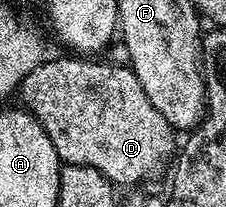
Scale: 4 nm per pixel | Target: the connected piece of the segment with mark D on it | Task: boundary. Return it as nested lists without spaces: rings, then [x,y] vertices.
[[[87,56],[67,57],[71,58],[48,57],[47,61],[41,63],[37,68],[33,68],[33,72],[29,72],[29,76],[25,76],[25,80],[17,91],[18,97],[23,97],[22,105],[43,123],[49,140],[53,140],[53,148],[57,148],[57,156],[60,161],[69,166],[97,168],[97,172],[101,172],[112,184],[119,188],[131,186],[134,182],[139,182],[142,178],[149,177],[171,153],[171,157],[176,153],[177,142],[175,146],[175,138],[177,138],[177,134],[176,131],[172,130],[169,120],[165,120],[165,116],[161,116],[161,112],[157,112],[157,108],[153,108],[153,104],[149,104],[149,96],[145,96],[145,88],[141,88],[141,80],[137,80],[137,76],[131,71],[130,65],[114,66],[111,62],[91,62],[95,60]]]

